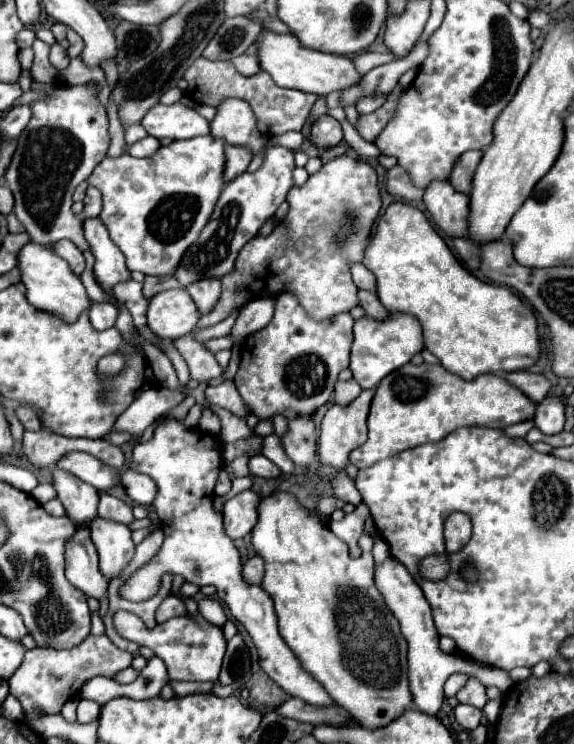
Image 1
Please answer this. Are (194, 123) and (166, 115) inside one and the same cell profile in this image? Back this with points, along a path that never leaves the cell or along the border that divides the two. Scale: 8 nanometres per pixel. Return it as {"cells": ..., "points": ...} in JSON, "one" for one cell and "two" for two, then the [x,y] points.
{"cells":"one","points":[[185,131]]}

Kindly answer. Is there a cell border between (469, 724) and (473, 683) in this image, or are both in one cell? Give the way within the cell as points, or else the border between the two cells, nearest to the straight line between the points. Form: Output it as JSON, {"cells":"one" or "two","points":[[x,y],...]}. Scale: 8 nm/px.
{"cells":"two","points":[[460,703],[472,705],[476,708],[482,709]]}

